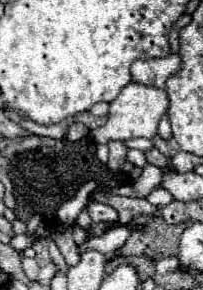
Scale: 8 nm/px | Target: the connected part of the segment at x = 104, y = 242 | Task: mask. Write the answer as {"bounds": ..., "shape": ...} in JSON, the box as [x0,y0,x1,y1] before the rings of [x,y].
{"bounds":[79,228,131,256],"shape":[[[111,228],[103,236],[89,238],[83,246],[79,246],[79,252],[95,248],[97,252],[101,252],[105,256],[111,256],[111,254],[115,254],[125,244],[125,240],[129,238],[129,234],[131,234],[131,230],[127,230],[127,228]]]}

